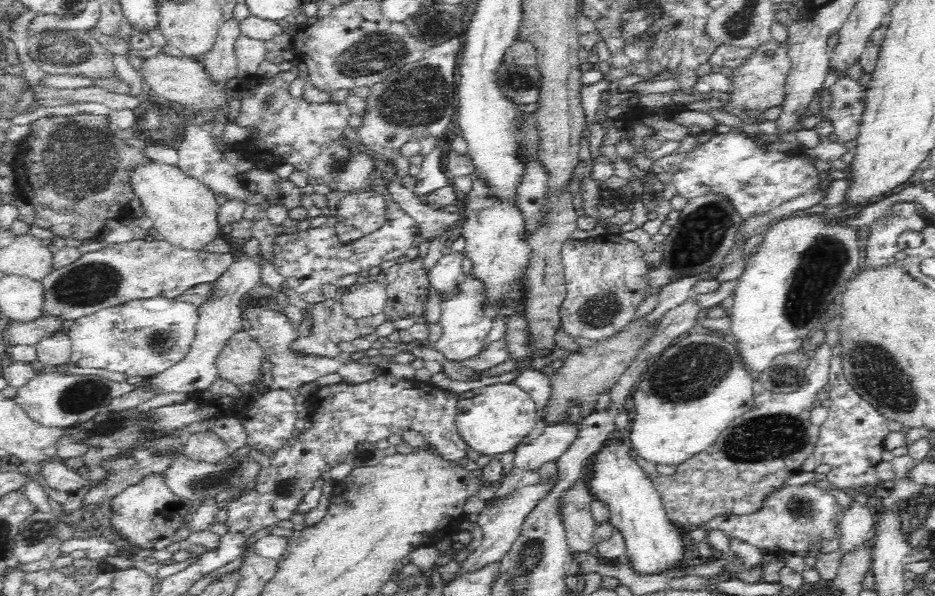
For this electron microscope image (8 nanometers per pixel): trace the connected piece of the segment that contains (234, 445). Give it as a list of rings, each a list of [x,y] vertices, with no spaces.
[[[235,414],[188,424],[184,430],[178,431],[175,437],[185,445],[192,434],[208,432],[218,435],[230,452],[242,449],[247,441],[247,433],[241,417]]]

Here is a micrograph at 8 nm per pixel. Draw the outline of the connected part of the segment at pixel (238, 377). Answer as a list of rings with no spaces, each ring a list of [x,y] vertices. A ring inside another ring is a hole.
[[[242,328],[228,337],[215,365],[220,378],[239,385],[257,379],[263,357],[256,339]]]

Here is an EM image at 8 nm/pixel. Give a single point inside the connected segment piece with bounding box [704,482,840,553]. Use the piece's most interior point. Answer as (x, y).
(794, 516)

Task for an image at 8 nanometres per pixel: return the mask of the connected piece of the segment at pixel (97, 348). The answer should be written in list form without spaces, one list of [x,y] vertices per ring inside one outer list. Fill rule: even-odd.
[[[164,296],[129,300],[112,308],[103,308],[90,316],[78,318],[69,327],[68,336],[72,343],[72,357],[69,362],[82,368],[93,368],[97,371],[106,369],[126,374],[128,377],[149,378],[160,374],[186,356],[195,339],[198,318],[197,306],[194,304],[178,299],[168,299]]]

